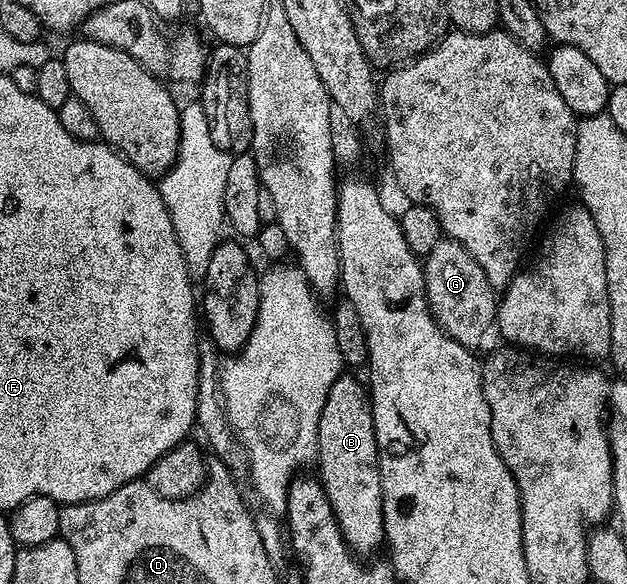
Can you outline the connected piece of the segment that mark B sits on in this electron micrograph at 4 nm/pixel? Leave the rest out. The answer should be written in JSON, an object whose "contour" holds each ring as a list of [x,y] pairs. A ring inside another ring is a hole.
{"contour":[[[341,375],[326,395],[322,419],[318,419],[316,461],[320,465],[318,480],[330,499],[344,542],[357,555],[372,553],[385,544],[384,512],[380,456],[374,431],[372,399],[365,382],[356,377]]]}

